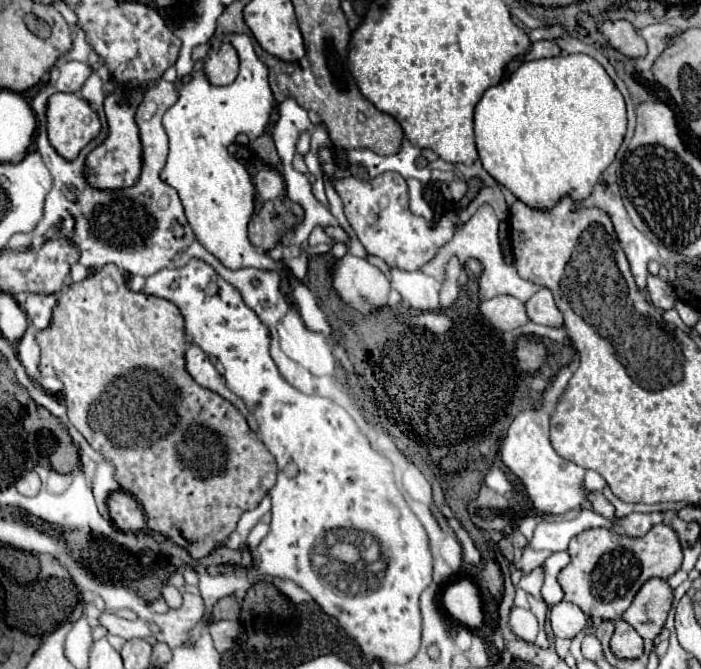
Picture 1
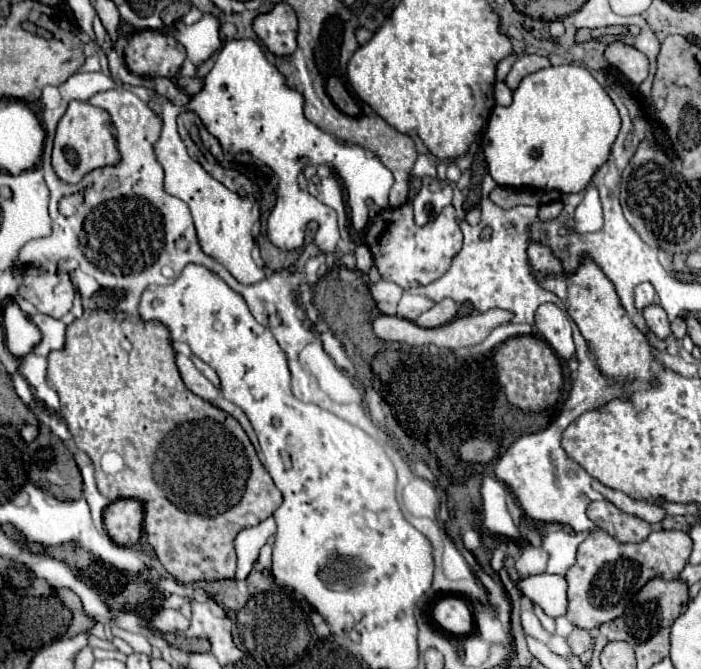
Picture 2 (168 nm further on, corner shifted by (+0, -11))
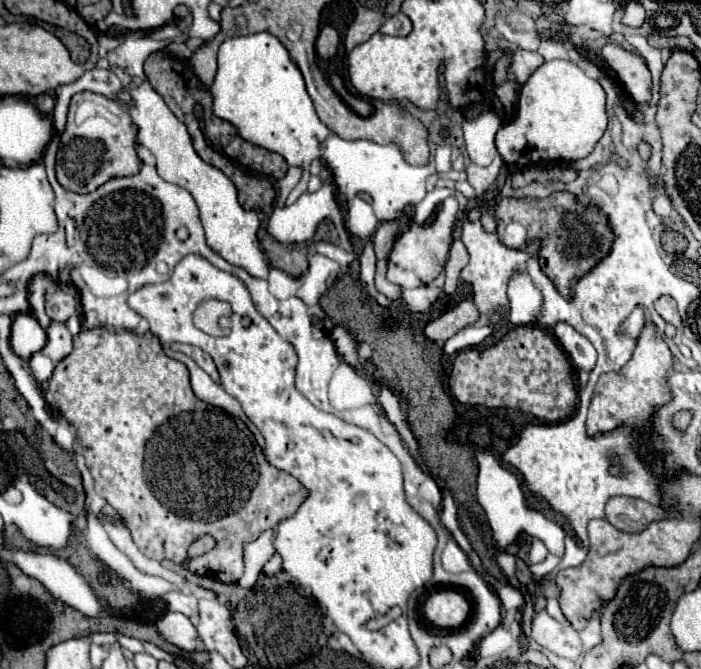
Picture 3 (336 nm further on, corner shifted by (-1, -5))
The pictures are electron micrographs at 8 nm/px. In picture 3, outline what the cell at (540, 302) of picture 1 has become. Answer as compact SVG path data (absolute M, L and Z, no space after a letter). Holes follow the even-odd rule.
M565 323L555 325L553 333L579 371L587 371L587 373L593 371L593 365L597 361L597 351L593 349L591 341L587 341L583 335L579 335L573 327Z

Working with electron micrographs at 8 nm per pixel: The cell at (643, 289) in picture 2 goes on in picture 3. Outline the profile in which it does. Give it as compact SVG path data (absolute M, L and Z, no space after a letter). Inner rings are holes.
M637 307L637 309L621 323L621 331L623 331L625 335L637 339L639 333L641 333L641 329L643 329L643 323L645 323L645 321L643 321L643 309Z

